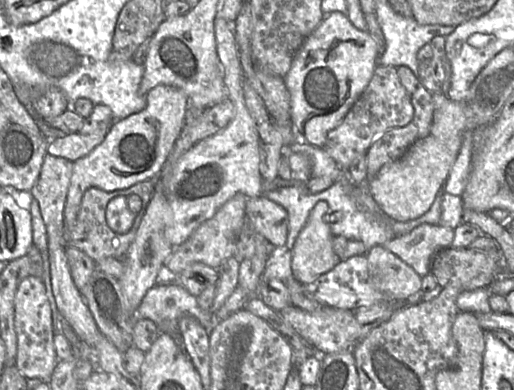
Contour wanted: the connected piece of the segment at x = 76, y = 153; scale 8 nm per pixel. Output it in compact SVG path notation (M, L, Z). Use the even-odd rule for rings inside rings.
M113 118L104 121L95 132L88 135L82 135L77 132L56 138L49 143L47 152L50 155L62 157L74 162L88 155L95 147L101 144L114 122L115 120Z

